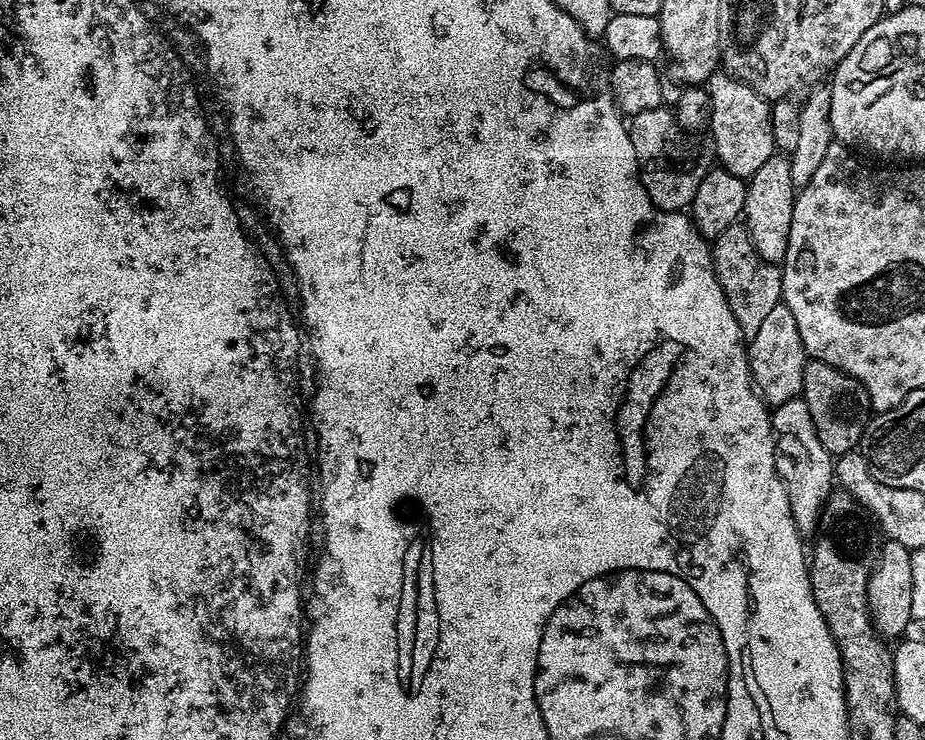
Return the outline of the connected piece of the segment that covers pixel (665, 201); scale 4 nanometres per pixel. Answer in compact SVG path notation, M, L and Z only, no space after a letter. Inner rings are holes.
M661 106L642 110L631 117L628 124L630 142L634 142L634 154L640 163L640 177L650 202L664 212L683 212L691 205L694 194L698 194L698 182L708 173L710 161L700 156L691 144L689 133L681 128L676 113L671 107Z

